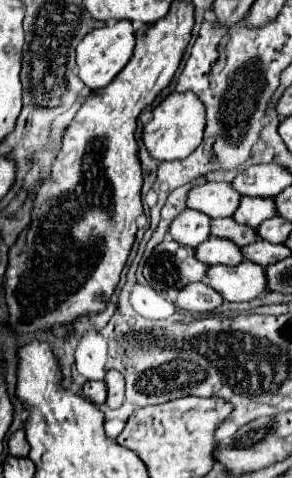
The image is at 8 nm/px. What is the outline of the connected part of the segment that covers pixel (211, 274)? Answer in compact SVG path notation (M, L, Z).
M247 260L237 266L209 266L205 284L217 290L227 302L247 302L267 292L265 268Z

